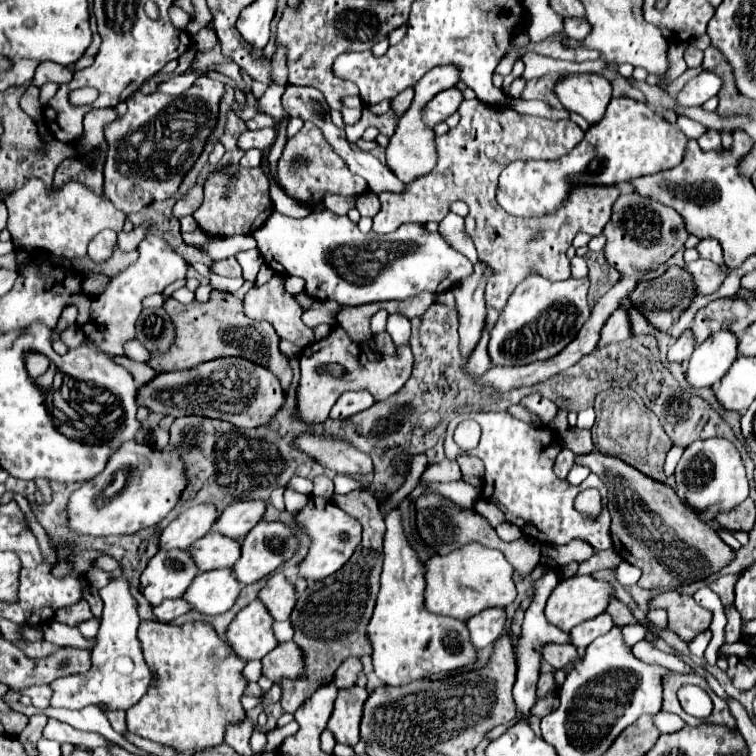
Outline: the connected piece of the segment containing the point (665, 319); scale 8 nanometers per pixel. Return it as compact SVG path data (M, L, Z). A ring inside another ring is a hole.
M641 281L631 293L631 301L637 303L637 309L659 329L669 331L671 323L677 315L689 307L691 297L695 297L695 289L691 285L683 285L679 281Z

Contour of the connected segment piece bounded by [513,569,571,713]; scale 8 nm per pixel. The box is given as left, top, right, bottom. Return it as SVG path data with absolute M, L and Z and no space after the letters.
M549 569L543 577L539 577L531 587L533 587L533 599L531 599L531 605L527 607L525 611L525 621L523 621L523 629L521 629L521 637L519 641L515 643L515 659L517 659L517 681L513 685L513 697L515 697L515 703L517 703L517 709L521 713L531 713L531 707L535 705L537 701L537 695L535 695L535 685L537 685L537 679L539 679L539 667L541 667L541 661L543 661L543 655L541 655L541 649L543 645L547 643L571 643L569 641L569 633L553 627L545 615L543 615L543 609L545 609L545 601L547 597L551 595L551 591L557 587L559 583L559 575L555 569Z

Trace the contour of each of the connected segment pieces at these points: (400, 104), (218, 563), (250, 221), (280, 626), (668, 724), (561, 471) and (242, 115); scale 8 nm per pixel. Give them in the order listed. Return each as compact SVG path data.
M405 89L403 93L399 93L399 95L391 101L391 111L393 111L395 115L403 115L403 113L409 109L411 99L413 99L413 89Z
M209 531L205 537L195 541L189 551L193 553L193 559L197 561L197 567L201 571L233 567L241 557L241 539L235 541L221 533Z
M227 165L215 169L205 181L203 205L193 213L199 227L211 235L235 235L257 231L273 213L269 197L269 177L261 167L247 169L241 165Z
M290 620L282 622L274 622L273 624L274 635L279 643L287 642L292 640L294 636L294 628Z
M657 713L655 717L653 717L653 721L655 721L655 725L657 725L657 729L661 731L661 733L677 733L677 731L681 731L683 727L685 727L685 721L679 717L679 715L673 715L673 713Z
M563 448L558 454L554 464L554 472L557 473L561 479L567 477L570 469L574 465L574 454L575 453L566 448Z
M247 93L247 107L233 109L233 113L235 113L239 119L243 119L243 121L251 119L251 117L257 113L257 111L255 111L255 97L253 97L253 93Z

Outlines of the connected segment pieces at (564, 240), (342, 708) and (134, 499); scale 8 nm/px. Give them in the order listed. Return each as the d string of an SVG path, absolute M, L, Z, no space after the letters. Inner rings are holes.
M465 101L459 107L459 113L459 125L437 137L437 167L429 175L409 183L401 195L381 193L381 211L373 219L373 231L393 233L403 223L439 223L449 213L449 205L453 201L465 201L469 205L465 227L475 241L479 261L493 269L493 275L485 287L485 303L501 313L513 289L531 273L531 269L539 271L551 281L561 281L571 275L571 265L565 251L571 247L573 237L581 231L599 235L609 221L611 207L621 191L619 185L579 185L573 189L573 193L569 193L569 201L549 217L513 217L505 213L495 199L499 173L515 159L558 160L581 143L583 131L573 121L525 117L511 109L485 107L475 101Z
M349 687L339 691L333 715L327 725L339 743L353 747L359 741L359 723L365 697L369 697L365 687Z
M125 441L113 457L109 457L101 475L85 481L77 491L73 491L69 499L69 527L77 533L91 535L91 537L107 537L107 535L133 535L145 527L155 527L163 521L169 511L179 503L183 489L187 487L189 479L185 477L185 463L179 457L177 449L155 449L149 443L135 443Z

